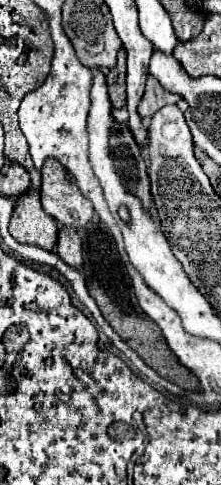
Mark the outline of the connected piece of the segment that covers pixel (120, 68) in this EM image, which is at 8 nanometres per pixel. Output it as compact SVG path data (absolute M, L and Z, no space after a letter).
M121 49L117 55L117 65L107 75L107 87L109 87L109 99L113 103L113 109L121 109L125 105L125 67L127 53Z

